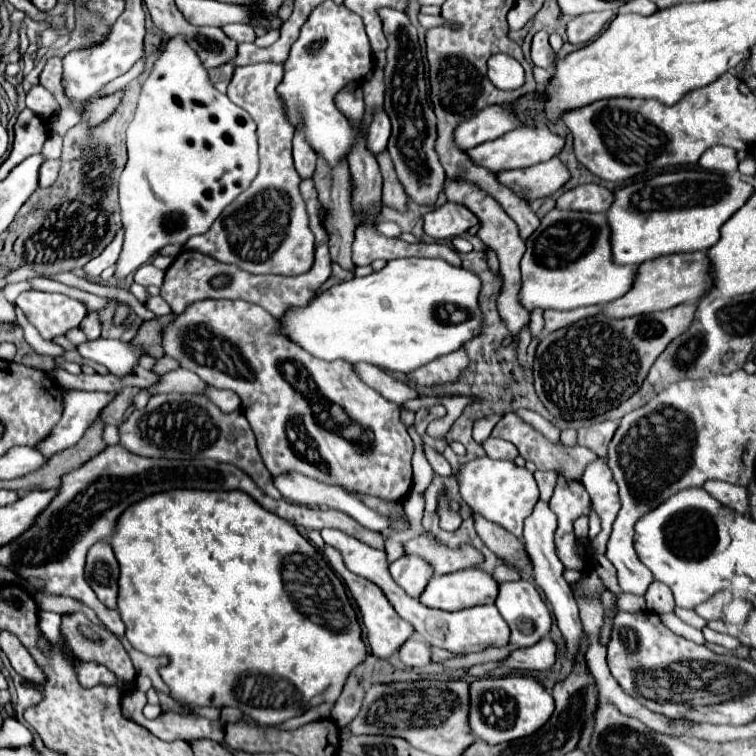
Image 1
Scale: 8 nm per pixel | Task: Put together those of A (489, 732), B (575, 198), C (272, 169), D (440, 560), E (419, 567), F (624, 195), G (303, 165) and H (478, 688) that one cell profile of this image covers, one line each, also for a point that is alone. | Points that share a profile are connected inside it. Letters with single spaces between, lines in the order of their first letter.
A H
B
C
D
E
F
G

